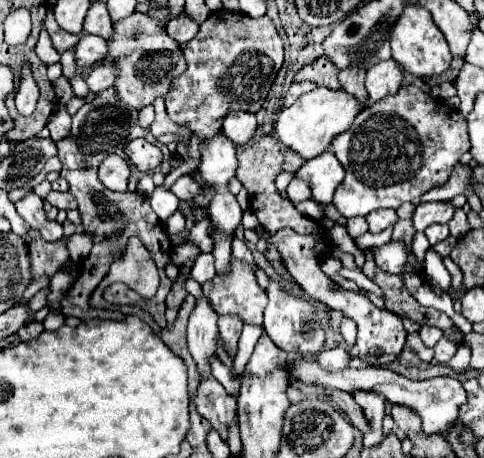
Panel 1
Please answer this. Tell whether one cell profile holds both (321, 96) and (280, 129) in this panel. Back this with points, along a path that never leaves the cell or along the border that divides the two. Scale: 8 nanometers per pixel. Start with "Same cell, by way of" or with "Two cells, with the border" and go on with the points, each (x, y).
Same cell, by way of (303, 117)

